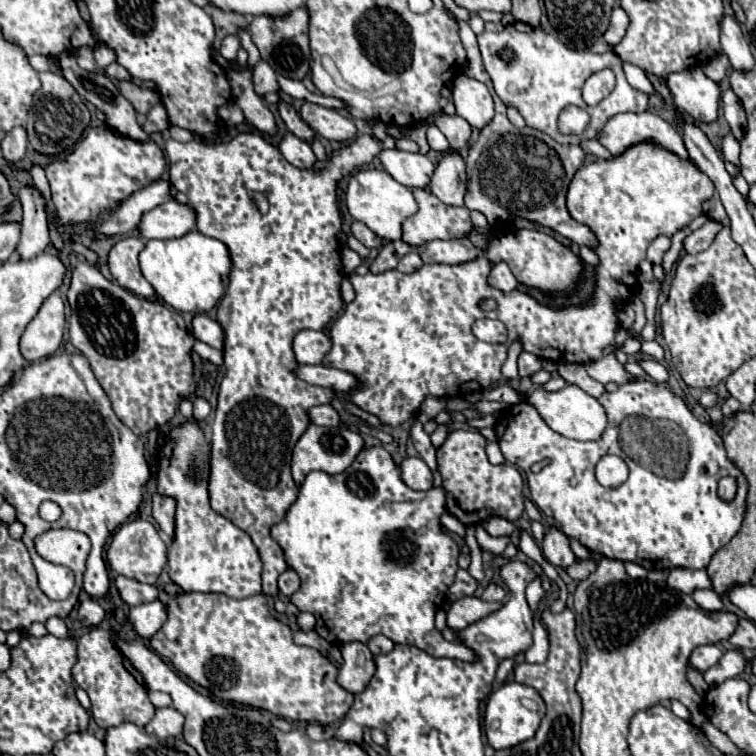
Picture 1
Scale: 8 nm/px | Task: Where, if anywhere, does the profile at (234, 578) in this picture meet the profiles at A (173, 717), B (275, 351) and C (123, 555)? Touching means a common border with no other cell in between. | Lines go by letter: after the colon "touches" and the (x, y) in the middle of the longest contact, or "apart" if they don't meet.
A: apart
B: touches (228, 518)
C: touches (167, 556)

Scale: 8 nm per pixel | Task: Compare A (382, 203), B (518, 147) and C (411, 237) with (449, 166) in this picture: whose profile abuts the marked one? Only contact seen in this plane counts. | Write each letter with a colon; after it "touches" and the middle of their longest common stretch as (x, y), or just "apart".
A: apart
B: touches (466, 182)
C: touches (442, 201)

